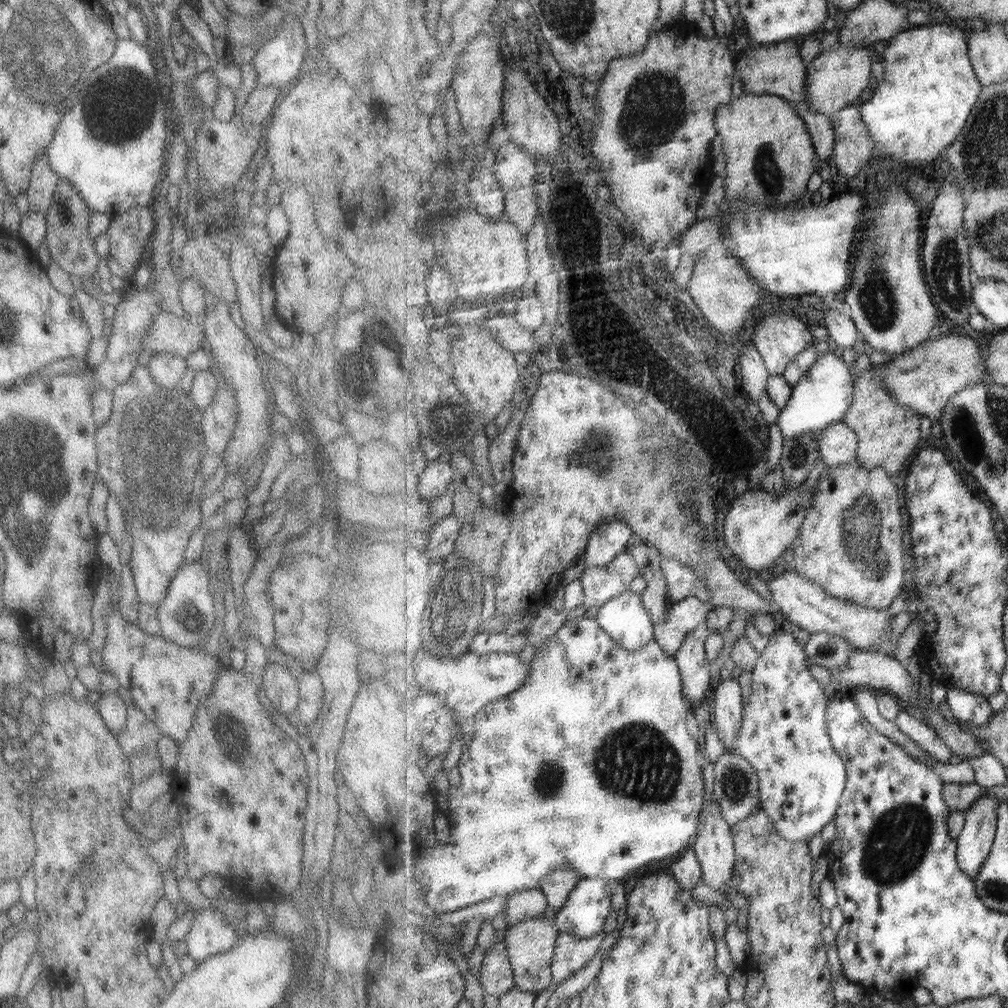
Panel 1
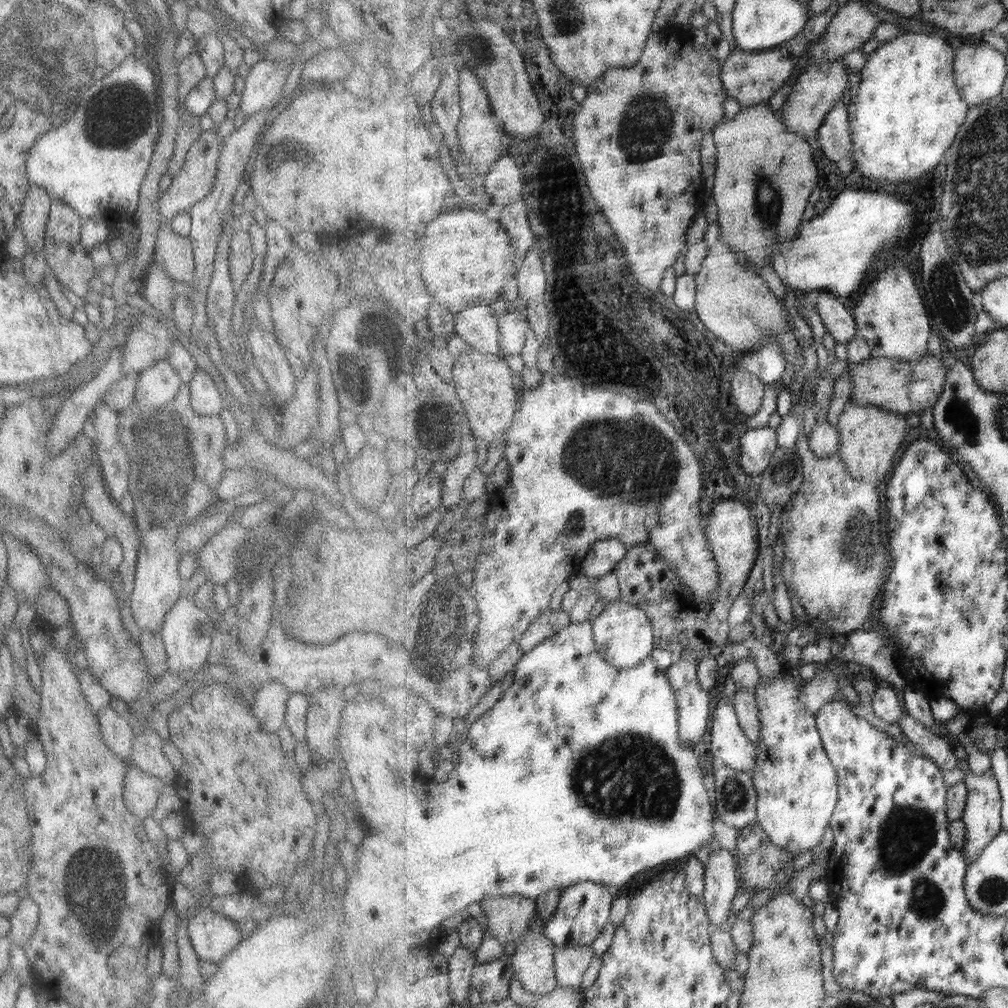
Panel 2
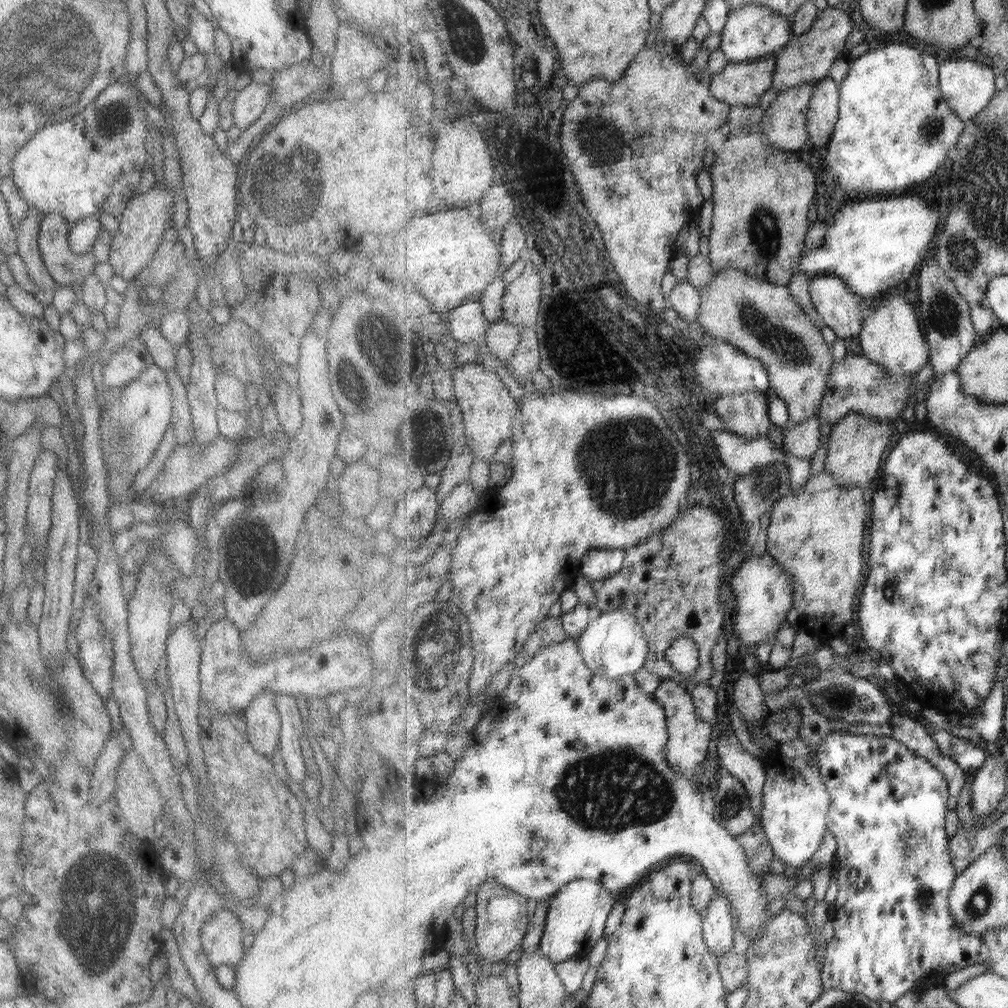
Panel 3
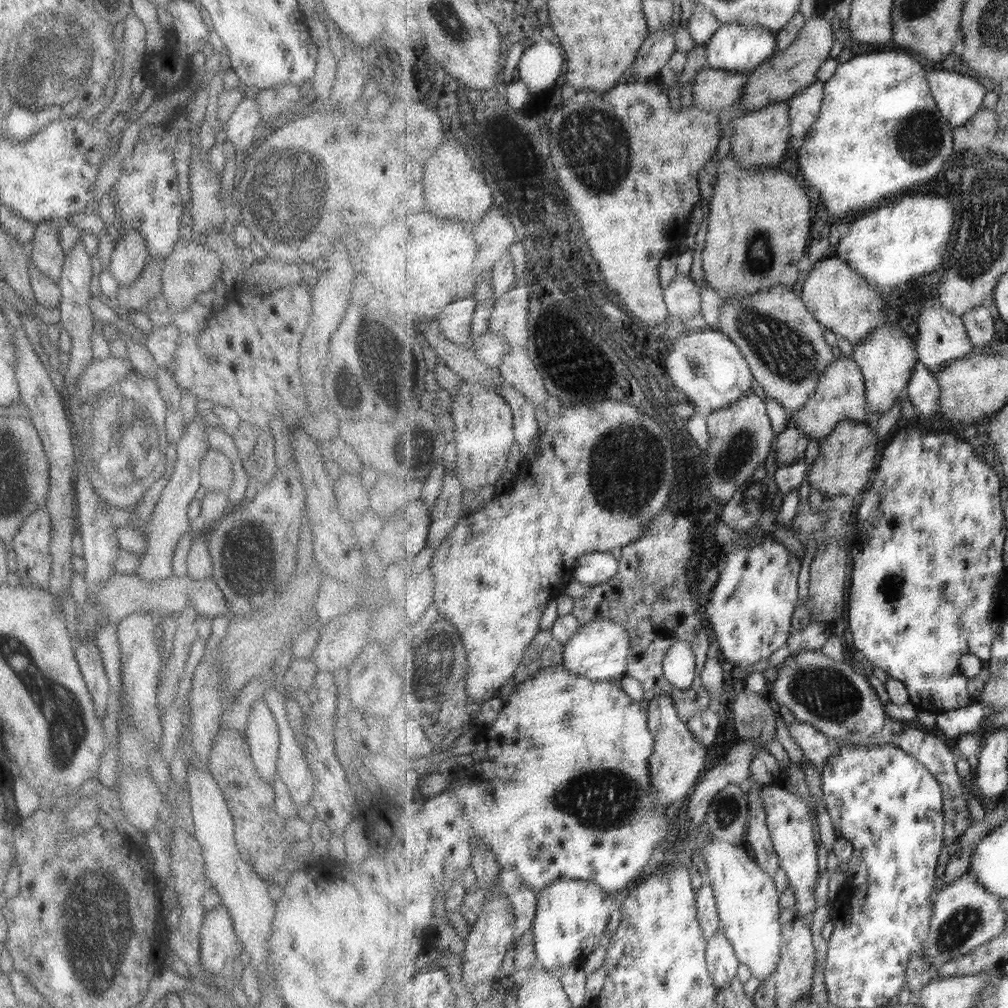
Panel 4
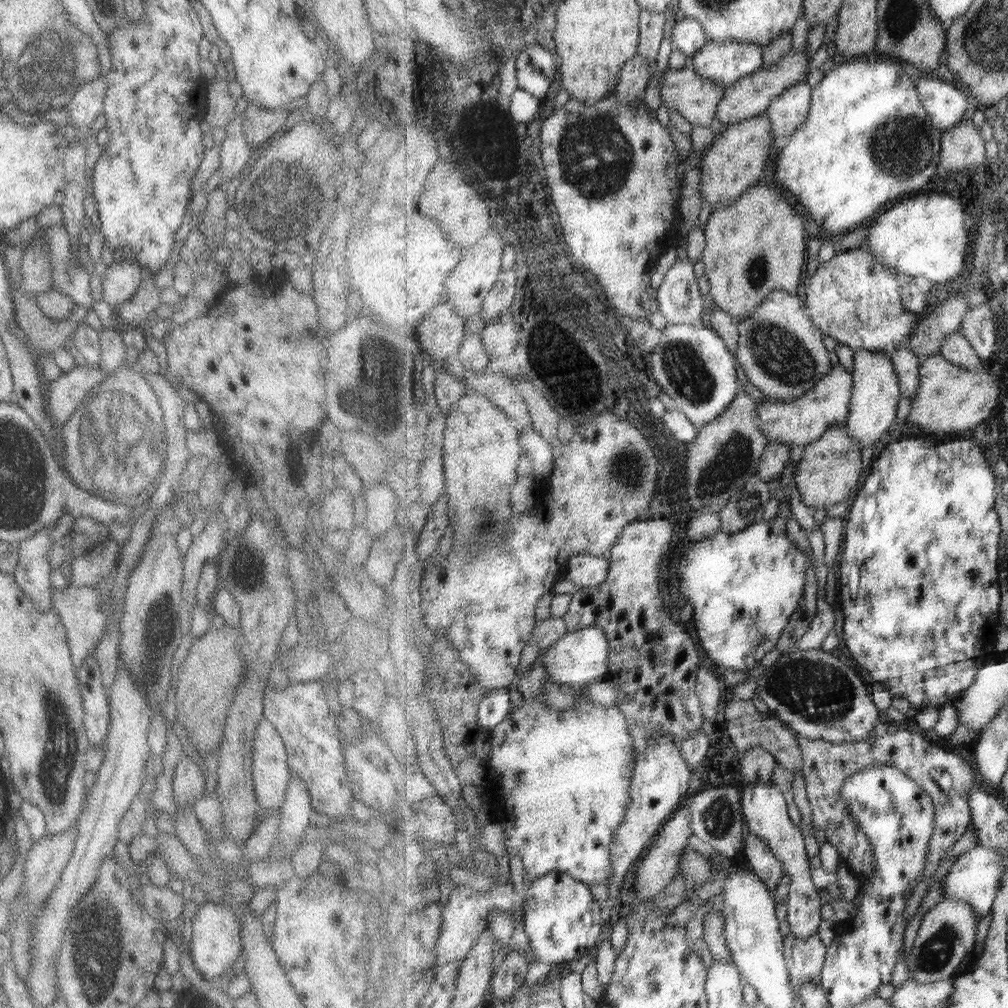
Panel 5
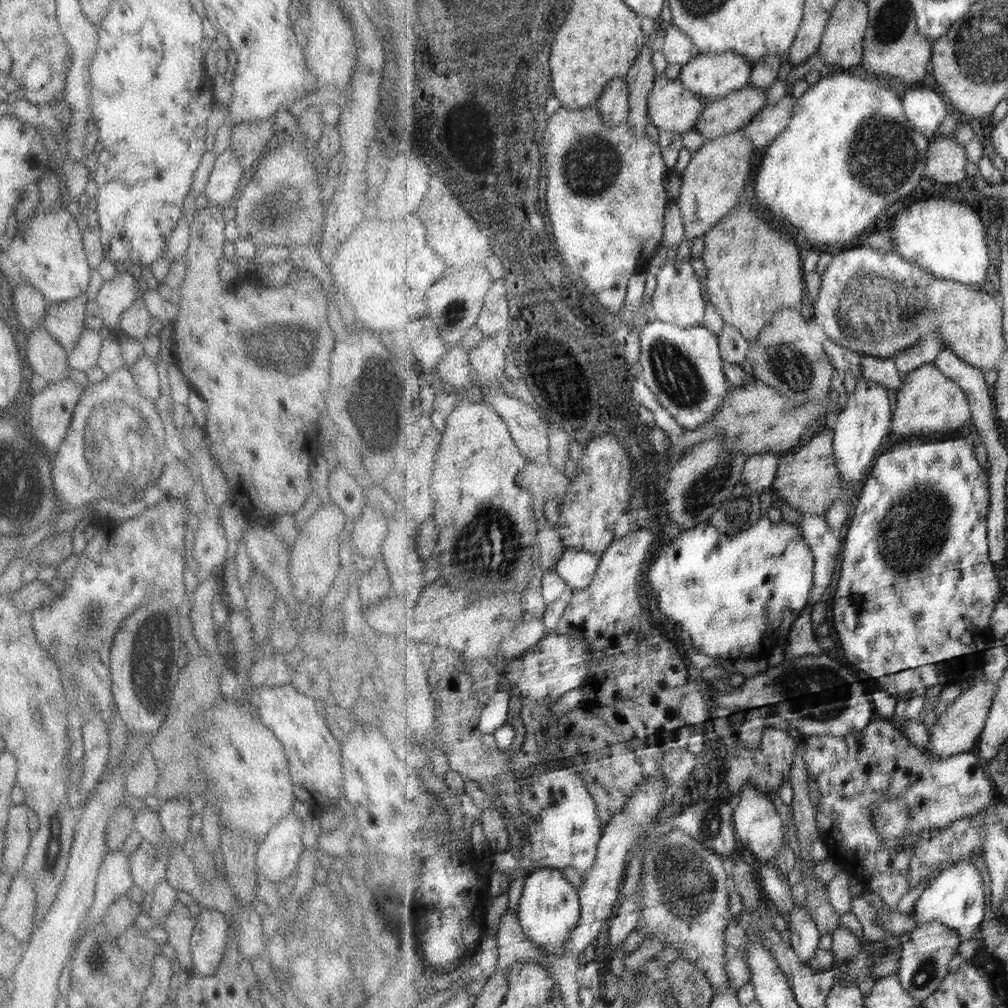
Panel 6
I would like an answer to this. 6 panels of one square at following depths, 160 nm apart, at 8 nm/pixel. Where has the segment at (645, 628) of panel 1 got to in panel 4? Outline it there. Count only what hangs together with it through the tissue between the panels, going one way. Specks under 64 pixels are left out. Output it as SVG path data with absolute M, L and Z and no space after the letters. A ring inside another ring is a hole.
M605 618L583 625L571 640L564 643L564 666L583 678L592 681L615 681L626 676L630 638L627 627Z

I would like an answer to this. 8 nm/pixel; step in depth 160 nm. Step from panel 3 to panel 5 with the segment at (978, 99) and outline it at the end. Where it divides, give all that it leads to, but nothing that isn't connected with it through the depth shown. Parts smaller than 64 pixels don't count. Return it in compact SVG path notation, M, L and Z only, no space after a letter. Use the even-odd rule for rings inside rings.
M928 75L919 79L917 90L927 115L931 115L929 118L934 128L942 133L961 123L965 110L974 104L967 91L963 92L947 81L932 79Z

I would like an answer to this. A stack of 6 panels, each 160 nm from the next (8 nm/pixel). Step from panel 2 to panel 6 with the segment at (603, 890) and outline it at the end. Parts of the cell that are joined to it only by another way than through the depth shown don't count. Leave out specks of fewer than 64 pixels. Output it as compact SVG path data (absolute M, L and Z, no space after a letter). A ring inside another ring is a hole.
M555 868L530 871L524 882L517 915L528 940L549 955L563 948L577 928L582 916L579 891Z

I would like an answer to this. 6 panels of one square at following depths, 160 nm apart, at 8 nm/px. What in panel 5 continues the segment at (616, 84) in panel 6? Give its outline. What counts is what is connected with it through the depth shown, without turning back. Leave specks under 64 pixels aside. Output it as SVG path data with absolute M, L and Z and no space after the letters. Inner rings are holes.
M637 54L619 71L619 83L612 94L618 95L623 104L634 102L643 96L653 74L655 68L650 68L650 62L644 56Z

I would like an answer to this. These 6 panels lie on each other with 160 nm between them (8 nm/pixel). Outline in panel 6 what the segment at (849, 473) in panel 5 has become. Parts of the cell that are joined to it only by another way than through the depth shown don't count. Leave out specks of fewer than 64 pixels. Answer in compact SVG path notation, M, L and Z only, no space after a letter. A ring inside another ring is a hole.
M824 428L815 434L808 443L800 444L799 448L795 449L795 452L788 451L787 454L781 454L777 478L773 481L770 490L776 492L778 498L798 511L817 515L823 515L824 512L827 512L835 500L843 498L843 488L845 488L841 473L839 473L839 463L835 458L833 439L834 429Z

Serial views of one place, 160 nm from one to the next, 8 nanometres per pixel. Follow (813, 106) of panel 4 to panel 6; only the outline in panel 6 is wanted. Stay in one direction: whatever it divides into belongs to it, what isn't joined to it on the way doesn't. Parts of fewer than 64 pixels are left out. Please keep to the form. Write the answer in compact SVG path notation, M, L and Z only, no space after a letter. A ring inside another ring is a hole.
M787 92L779 101L758 111L753 122L743 130L755 148L767 148L791 124L794 104L798 98Z

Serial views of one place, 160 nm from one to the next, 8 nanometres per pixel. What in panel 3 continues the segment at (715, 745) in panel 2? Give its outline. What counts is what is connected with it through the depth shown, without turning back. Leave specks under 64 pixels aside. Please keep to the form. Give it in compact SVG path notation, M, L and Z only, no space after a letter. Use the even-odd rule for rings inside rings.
M726 730L718 740L718 756L721 769L727 769L745 784L747 793L751 798L751 807L758 820L763 809L763 790L768 777L766 766L763 762L753 757L745 748L733 747L733 733Z

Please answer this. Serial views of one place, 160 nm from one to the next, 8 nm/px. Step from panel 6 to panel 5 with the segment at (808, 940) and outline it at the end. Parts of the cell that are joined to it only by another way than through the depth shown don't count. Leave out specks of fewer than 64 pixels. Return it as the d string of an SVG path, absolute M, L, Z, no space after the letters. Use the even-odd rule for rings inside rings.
M771 781L744 783L741 787L741 805L743 805L743 817L747 833L753 834L765 841L773 850L773 853L783 864L785 874L790 877L788 893L788 917L786 920L790 931L801 940L809 940L817 935L820 925L824 921L822 917L820 889L815 888L811 880L811 860L807 858L805 850L805 838L801 826L795 826L787 812L787 802L783 792Z

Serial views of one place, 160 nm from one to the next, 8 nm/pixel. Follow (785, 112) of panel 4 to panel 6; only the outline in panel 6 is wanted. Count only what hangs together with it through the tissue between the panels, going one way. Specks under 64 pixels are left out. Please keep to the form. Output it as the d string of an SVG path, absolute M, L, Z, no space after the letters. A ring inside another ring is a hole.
M744 131L705 140L681 173L680 196L676 203L680 206L685 223L686 240L691 241L708 234L734 209L741 194L745 192L753 172L751 158L755 154L755 147L752 138L746 136Z

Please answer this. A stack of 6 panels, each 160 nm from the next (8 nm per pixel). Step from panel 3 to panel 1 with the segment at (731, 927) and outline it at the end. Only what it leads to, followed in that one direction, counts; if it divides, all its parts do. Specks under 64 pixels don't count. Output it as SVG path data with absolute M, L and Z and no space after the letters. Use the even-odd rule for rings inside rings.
M711 798L711 805L707 806L707 809L703 811L701 817L699 817L701 827L699 827L699 839L697 843L692 847L699 862L701 862L703 868L702 879L715 890L719 890L722 893L731 891L734 888L733 874L736 864L736 848L734 845L732 826L725 821L723 817L723 811L721 811L721 805L717 798Z

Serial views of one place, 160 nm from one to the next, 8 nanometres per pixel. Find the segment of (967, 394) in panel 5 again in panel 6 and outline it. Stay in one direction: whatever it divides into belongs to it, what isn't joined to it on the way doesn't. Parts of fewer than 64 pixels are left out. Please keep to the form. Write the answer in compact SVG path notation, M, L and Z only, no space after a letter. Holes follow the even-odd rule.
M934 362L920 365L918 369L905 375L905 386L897 389L897 399L893 402L893 434L913 434L913 432L941 432L959 430L971 423L971 405L967 393L957 383L951 381Z

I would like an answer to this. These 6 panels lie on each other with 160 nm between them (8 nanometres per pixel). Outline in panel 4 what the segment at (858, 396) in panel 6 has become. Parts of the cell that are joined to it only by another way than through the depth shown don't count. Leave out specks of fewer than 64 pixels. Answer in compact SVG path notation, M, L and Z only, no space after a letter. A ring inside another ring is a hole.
M881 324L881 327L877 331L873 331L863 343L855 345L854 350L853 358L861 367L863 379L867 384L866 409L872 410L872 412L880 412L880 414L891 410L895 406L895 400L899 398L899 395L906 392L909 382L911 382L913 369L919 362L916 352L916 340L909 338L909 334L897 324Z

